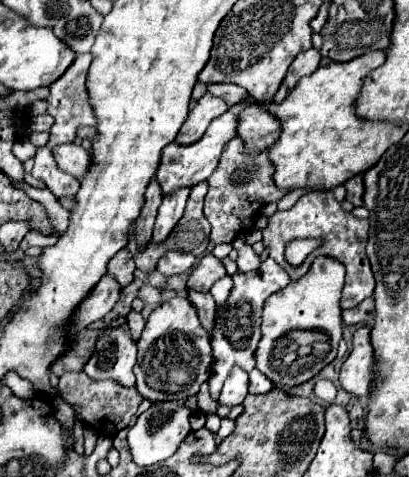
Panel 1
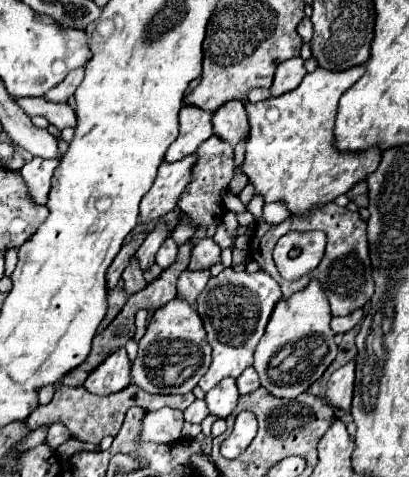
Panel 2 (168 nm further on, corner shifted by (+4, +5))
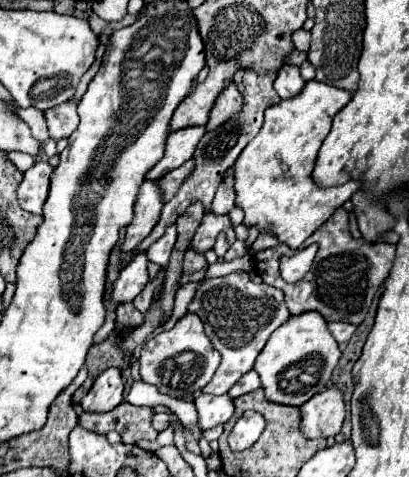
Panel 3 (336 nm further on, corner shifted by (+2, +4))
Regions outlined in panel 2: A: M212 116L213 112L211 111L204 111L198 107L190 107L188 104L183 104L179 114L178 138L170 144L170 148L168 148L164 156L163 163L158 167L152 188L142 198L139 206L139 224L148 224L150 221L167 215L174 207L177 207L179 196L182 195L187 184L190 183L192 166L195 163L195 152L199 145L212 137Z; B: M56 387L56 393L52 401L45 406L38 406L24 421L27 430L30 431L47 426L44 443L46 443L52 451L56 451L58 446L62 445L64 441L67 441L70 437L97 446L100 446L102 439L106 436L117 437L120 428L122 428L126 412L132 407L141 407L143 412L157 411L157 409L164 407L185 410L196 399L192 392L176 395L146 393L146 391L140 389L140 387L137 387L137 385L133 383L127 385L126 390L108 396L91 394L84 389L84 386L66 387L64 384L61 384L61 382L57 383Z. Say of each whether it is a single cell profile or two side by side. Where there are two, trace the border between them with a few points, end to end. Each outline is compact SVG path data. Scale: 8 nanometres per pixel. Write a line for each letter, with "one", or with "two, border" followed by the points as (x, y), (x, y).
A: two, border (194, 154), (189, 154), (173, 162), (163, 161)
B: two, border (47, 426), (59, 420), (71, 436)

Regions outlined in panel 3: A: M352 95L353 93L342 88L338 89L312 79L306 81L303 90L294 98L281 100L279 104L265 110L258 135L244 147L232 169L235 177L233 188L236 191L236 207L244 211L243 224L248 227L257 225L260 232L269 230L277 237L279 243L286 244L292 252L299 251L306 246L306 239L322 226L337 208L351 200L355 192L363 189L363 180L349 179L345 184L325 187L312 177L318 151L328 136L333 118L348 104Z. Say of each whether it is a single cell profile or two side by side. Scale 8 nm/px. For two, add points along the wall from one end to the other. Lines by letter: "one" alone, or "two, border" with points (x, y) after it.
A: one

